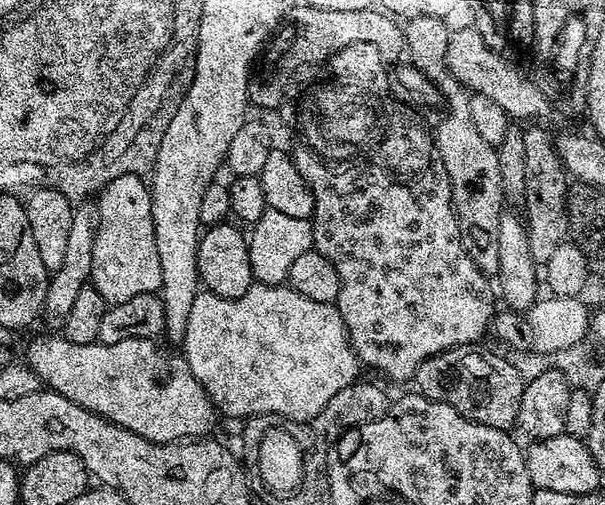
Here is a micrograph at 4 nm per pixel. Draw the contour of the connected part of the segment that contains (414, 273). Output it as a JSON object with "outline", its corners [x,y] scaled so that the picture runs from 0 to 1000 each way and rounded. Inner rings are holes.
{"outline":[[[483,299],[479,303],[481,315],[484,317],[484,325],[491,333],[491,341],[498,341],[498,349],[504,349],[504,356],[511,364],[511,372],[517,380],[517,396],[521,398],[521,422],[517,430],[512,434],[514,442],[514,457],[517,459],[517,467],[521,469],[521,477],[517,481],[517,493],[524,497],[531,507],[537,507],[537,515],[544,515],[550,523],[550,531],[557,531],[557,547],[564,554],[564,570],[560,572],[560,594],[559,608],[564,618],[564,634],[570,642],[570,650],[574,651],[574,671],[580,677],[580,687],[587,691],[587,703],[593,707],[595,719],[602,727],[615,725],[620,733],[628,733],[630,739],[635,741],[640,749],[648,749],[653,756],[673,756],[678,758],[681,750],[686,747],[686,739],[689,737],[689,729],[693,723],[702,715],[709,705],[716,705],[717,701],[727,701],[729,697],[736,697],[737,693],[747,693],[752,685],[770,685],[777,687],[780,681],[790,679],[785,677],[792,667],[797,665],[798,659],[810,655],[815,646],[815,632],[821,622],[821,610],[818,610],[818,598],[812,592],[812,574],[815,582],[815,566],[808,556],[807,545],[802,545],[792,537],[788,531],[788,523],[782,523],[782,515],[775,515],[775,499],[769,499],[769,491],[762,483],[762,459],[755,451],[755,428],[752,426],[752,414],[749,412],[749,388],[745,386],[745,366],[742,364],[742,349],[729,349],[729,376],[726,376],[726,384],[722,384],[722,396],[719,396],[719,416],[712,416],[712,420],[696,420],[696,416],[689,416],[689,408],[673,408],[669,400],[660,400],[660,420],[650,420],[650,428],[633,428],[633,420],[620,420],[620,396],[626,396],[626,388],[640,376],[640,372],[610,372],[610,360],[607,360],[607,372],[603,372],[603,388],[597,388],[597,372],[593,372],[593,360],[590,364],[570,364],[570,337],[539,337],[537,331],[529,329],[527,323],[519,323],[517,315],[512,307],[506,307],[502,303],[491,303]]]}

